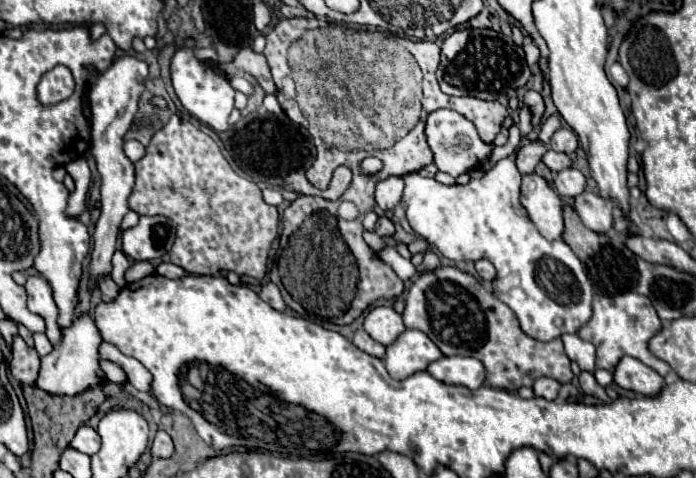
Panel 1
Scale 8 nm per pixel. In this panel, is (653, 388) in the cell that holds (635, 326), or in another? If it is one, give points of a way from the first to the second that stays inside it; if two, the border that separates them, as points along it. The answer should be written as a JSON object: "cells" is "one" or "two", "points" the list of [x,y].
{"cells":"two","points":[[613,372],[618,361],[624,355],[629,355],[639,359],[648,367],[654,368],[663,378],[667,379]]}

